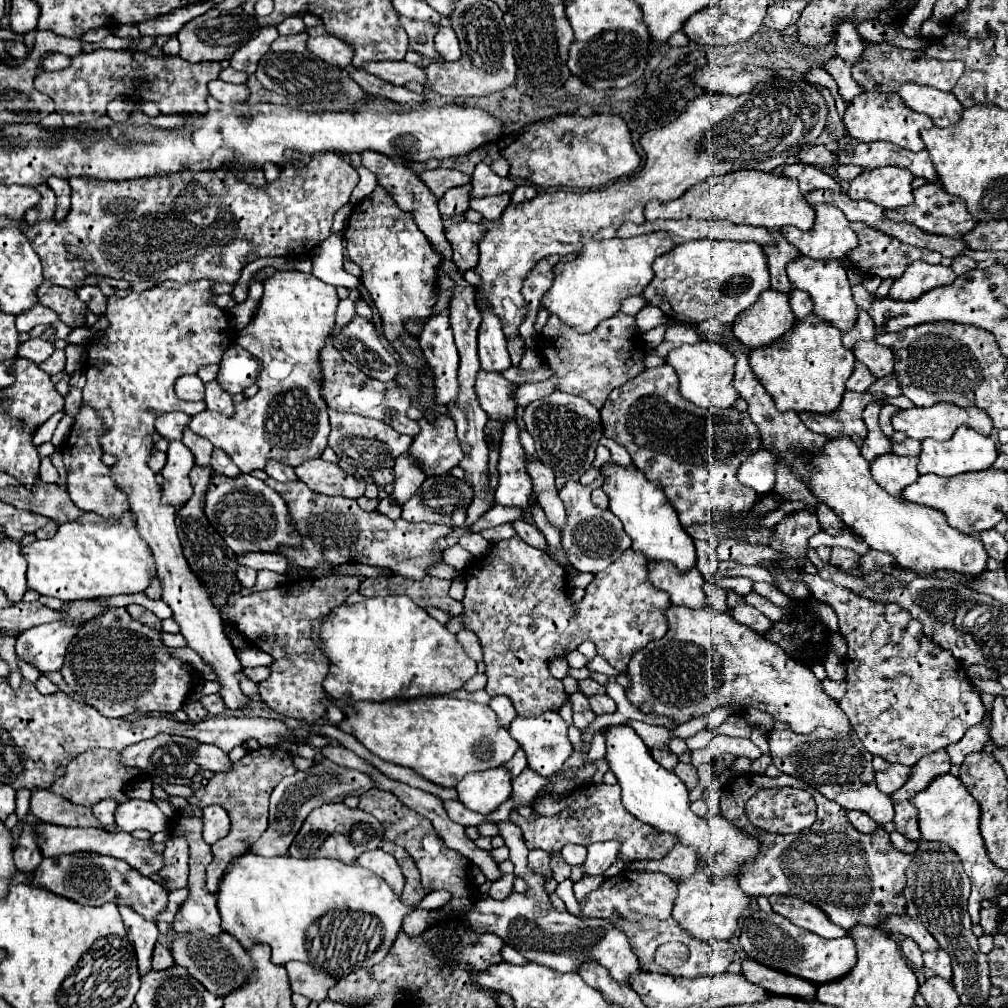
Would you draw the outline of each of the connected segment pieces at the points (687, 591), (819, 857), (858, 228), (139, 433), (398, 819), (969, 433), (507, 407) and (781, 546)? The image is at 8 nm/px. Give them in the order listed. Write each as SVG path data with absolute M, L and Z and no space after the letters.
M649 562L649 578L653 586L665 590L673 604L687 608L703 608L705 592L703 592L703 576L697 568L687 570L687 574L679 574L671 562Z
M739 774L739 776L731 778L723 786L723 792L721 792L721 816L727 818L737 828L741 828L745 834L751 834L753 838L757 838L761 844L759 854L751 862L743 862L743 866L739 866L739 870L735 874L743 892L749 896L785 894L785 896L803 898L805 902L819 906L837 926L843 926L845 930L851 930L857 924L879 926L879 922L887 914L901 914L907 906L903 890L905 890L905 868L909 866L911 856L895 850L889 842L889 834L883 828L877 828L875 834L857 832L851 826L851 822L847 820L847 812L837 802L823 798L823 794L819 794L819 790L813 790L813 798L817 802L817 820L813 822L813 826L803 830L803 834L781 836L781 834L763 832L759 828L751 828L751 822L745 816L745 802L757 790L767 788L767 786L777 786L777 782L779 782L779 786L793 786L793 778L785 776L785 774L781 778L767 778L767 776L759 776L759 774Z
M851 222L851 228L859 234L859 246L855 250L851 250L851 254L847 254L847 260L857 266L857 270L861 274L867 276L879 276L879 278L899 278L905 268L915 262L915 260L923 260L929 264L941 264L941 254L935 250L927 250L927 248L915 248L915 246L907 246L903 242L899 242L897 238L891 238L887 234L881 234L877 228L867 226L865 222Z
M167 280L145 292L129 292L125 298L111 296L107 306L111 326L101 338L89 344L83 402L105 420L105 434L99 440L105 452L117 456L117 464L111 466L111 476L129 496L131 512L137 516L137 530L153 550L157 578L161 580L161 600L171 606L173 620L181 626L187 646L215 670L217 682L221 684L219 696L225 706L229 710L243 710L249 704L249 696L239 688L241 664L223 634L219 610L215 610L211 598L207 598L207 590L199 586L199 578L195 578L195 572L183 558L175 528L175 508L161 504L155 472L147 466L153 446L153 424L159 414L181 410L195 416L207 408L204 401L179 400L173 390L175 380L183 374L197 374L205 364L219 364L223 352L235 342L229 316L215 304L209 304L213 298L209 292L211 284L211 280L199 280L195 284Z
M369 790L361 796L361 802L359 802L359 808L365 810L365 812L371 812L379 822L381 826L385 828L385 840L391 840L395 842L397 846L405 848L411 858L415 860L419 872L421 872L421 882L423 882L423 888L427 890L449 890L453 894L453 900L451 900L451 906L453 908L469 908L471 906L471 896L467 896L471 890L471 880L469 880L469 874L467 874L467 868L469 868L469 860L465 856L461 856L459 852L453 852L445 846L445 842L439 838L439 834L435 834L435 828L431 826L431 822L427 818L423 818L421 814L409 810L407 806L403 806L403 802L399 802L399 798L391 792L385 792L385 790Z
M959 426L959 430L955 430L955 434L947 442L939 442L933 438L927 438L921 442L921 454L919 454L917 470L919 470L919 474L933 472L933 474L951 476L951 474L991 468L995 458L997 458L997 448L989 436L983 436L983 434L979 434L967 426Z
M479 370L475 390L481 408L487 412L489 418L499 420L501 424L515 420L515 410L517 410L515 386L507 382L501 374Z
M799 510L793 514L787 514L777 526L771 536L771 548L785 552L789 558L779 560L779 566L789 568L801 568L799 558L805 558L807 552L807 540L819 532L819 520L811 510Z

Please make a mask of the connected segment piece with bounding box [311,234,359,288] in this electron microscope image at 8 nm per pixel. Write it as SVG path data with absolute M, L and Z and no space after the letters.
M331 234L325 242L319 244L319 250L311 256L313 270L311 274L331 286L357 288L359 280L343 270L343 240Z

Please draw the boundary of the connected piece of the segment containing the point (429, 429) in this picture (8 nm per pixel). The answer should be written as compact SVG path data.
M439 416L435 422L419 420L421 432L415 436L411 452L419 460L427 476L449 474L463 458L459 440L455 436L455 422L449 416Z

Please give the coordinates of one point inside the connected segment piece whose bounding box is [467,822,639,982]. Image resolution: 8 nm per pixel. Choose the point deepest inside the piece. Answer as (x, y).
(529, 922)

